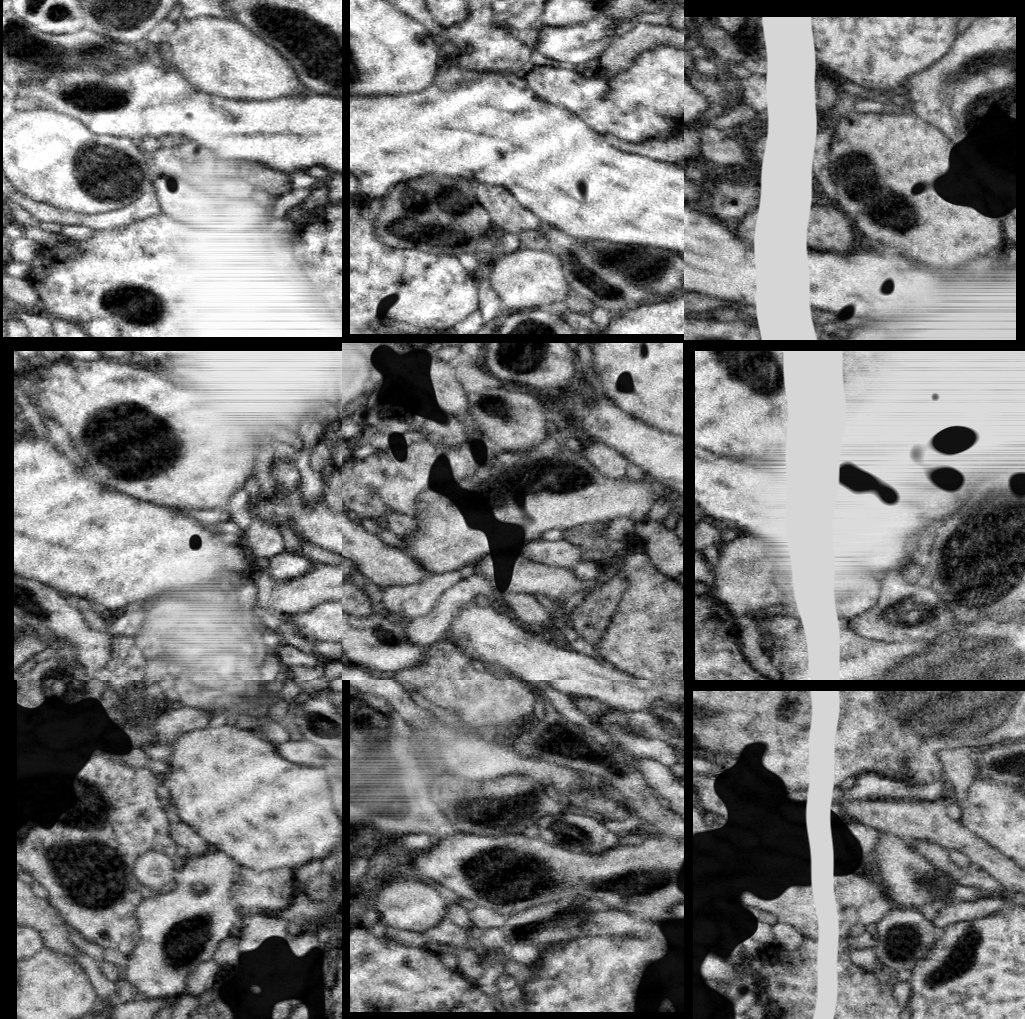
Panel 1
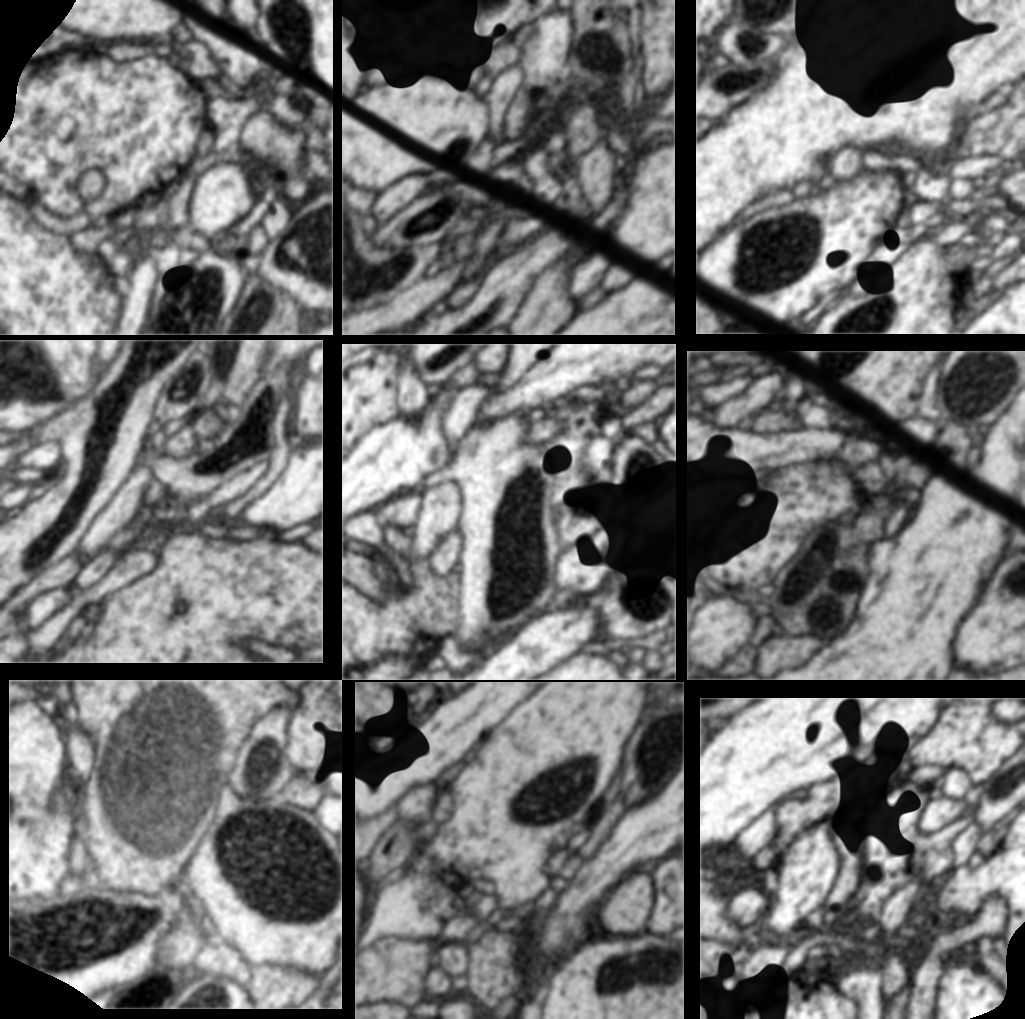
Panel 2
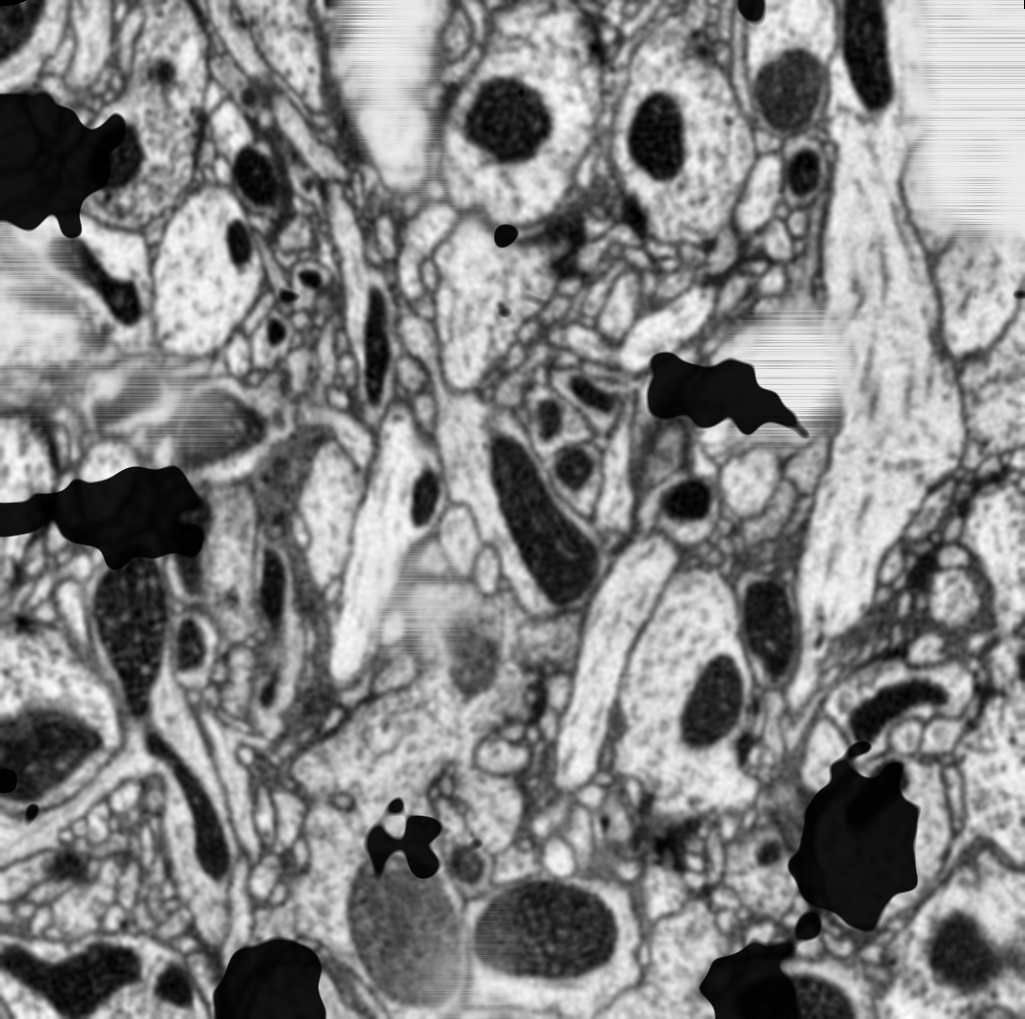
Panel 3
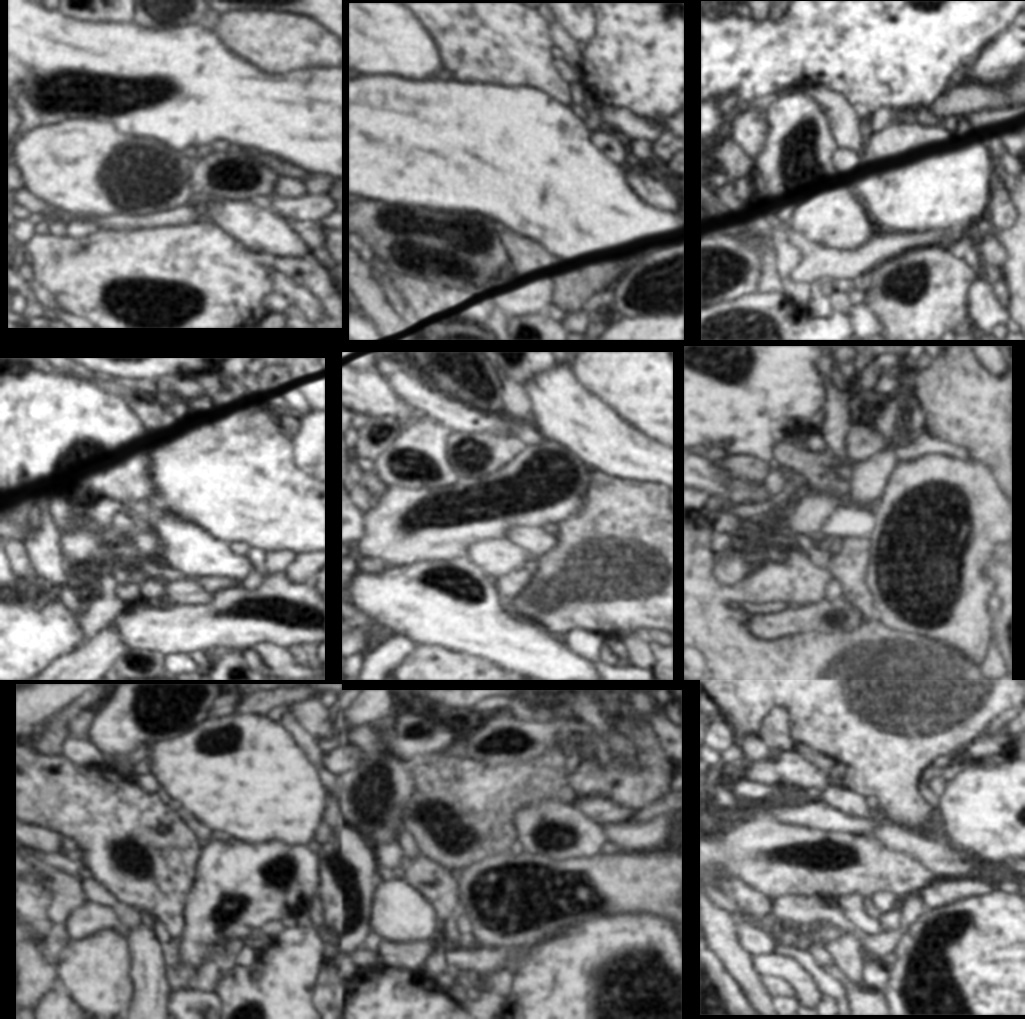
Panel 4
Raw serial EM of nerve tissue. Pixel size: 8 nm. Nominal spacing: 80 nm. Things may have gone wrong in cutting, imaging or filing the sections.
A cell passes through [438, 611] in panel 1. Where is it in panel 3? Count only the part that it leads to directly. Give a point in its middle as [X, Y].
[361, 447]

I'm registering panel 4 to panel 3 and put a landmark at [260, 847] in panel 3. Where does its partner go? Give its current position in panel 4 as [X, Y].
[821, 807]

